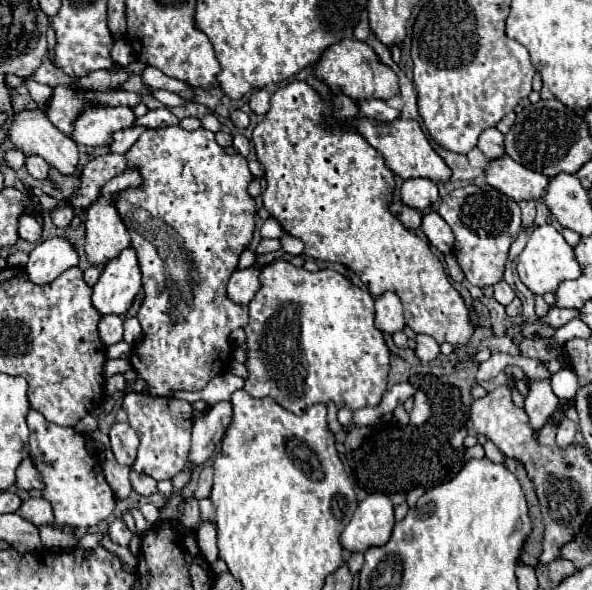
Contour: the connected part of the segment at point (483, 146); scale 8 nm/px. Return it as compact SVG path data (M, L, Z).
M495 127L485 129L485 131L479 135L477 147L487 155L487 159L503 157L503 155L505 155L505 149L503 149L503 133L497 131Z

